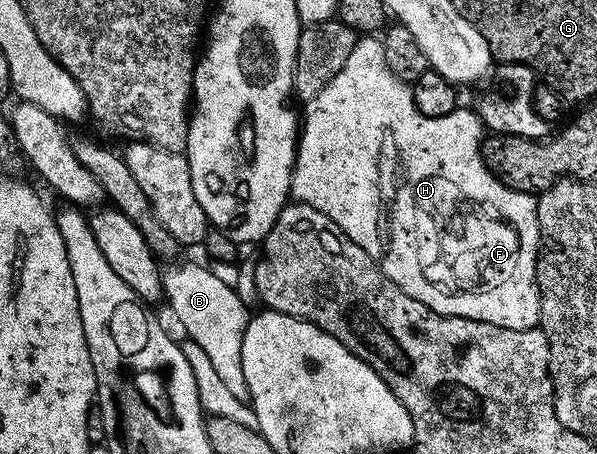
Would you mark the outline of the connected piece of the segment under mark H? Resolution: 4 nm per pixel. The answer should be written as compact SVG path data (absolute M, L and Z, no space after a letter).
M366 34L361 38L355 39L352 46L352 54L348 54L348 62L344 62L344 66L340 70L340 74L336 74L336 78L332 78L332 82L328 86L324 86L316 94L316 98L312 98L306 105L306 116L301 117L300 131L298 133L298 150L294 153L294 173L290 179L290 191L293 199L299 204L307 204L316 210L320 210L320 214L328 214L328 218L332 218L332 222L336 222L336 226L340 226L340 230L344 230L344 234L348 234L348 238L352 242L356 242L356 246L360 246L360 250L364 250L370 257L378 263L382 273L389 278L396 286L400 286L400 290L404 290L404 294L408 294L412 298L416 298L416 302L424 302L424 306L428 306L432 310L436 310L436 314L441 316L459 316L460 318L468 318L469 320L479 320L480 322L488 322L495 324L501 328L508 330L516 330L517 332L525 332L527 328L533 328L539 323L542 315L542 298L538 295L538 283L536 282L536 270L516 270L516 280L500 280L500 288L490 292L490 294L470 294L464 298L452 296L452 288L448 284L448 270L442 268L442 294L432 288L428 282L414 282L412 284L412 270L414 270L414 258L440 234L446 232L446 226L456 218L458 210L462 208L462 204L466 204L466 208L470 208L470 212L478 212L482 218L486 218L488 222L492 220L494 212L504 212L508 216L508 222L514 222L516 228L520 230L524 242L528 242L528 248L532 248L532 260L538 260L540 251L540 237L538 234L538 201L531 193L516 192L508 187L503 180L499 180L493 172L490 171L484 159L484 144L482 148L482 132L484 133L484 125L482 119L479 118L477 111L466 109L466 106L460 106L452 114L448 114L444 118L428 118L422 116L420 110L414 101L413 87L407 81L396 78L396 74L392 74L392 70L388 70L388 62L384 62L384 46L381 39L375 38L373 35Z

